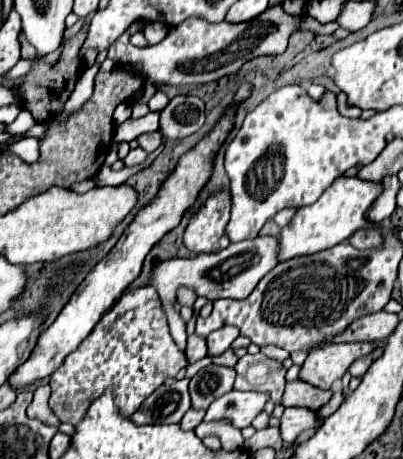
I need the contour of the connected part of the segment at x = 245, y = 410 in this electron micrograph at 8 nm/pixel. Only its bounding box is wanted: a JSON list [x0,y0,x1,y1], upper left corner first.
[206,390,270,428]

